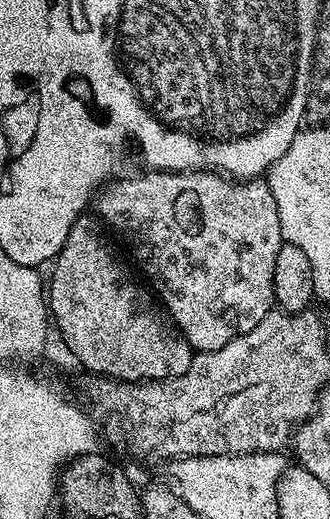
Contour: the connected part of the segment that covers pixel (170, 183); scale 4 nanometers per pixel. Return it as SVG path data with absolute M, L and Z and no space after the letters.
M144 171L141 177L120 180L105 184L97 192L95 212L109 230L112 228L132 248L133 259L148 276L151 292L193 351L218 351L273 312L275 264L285 240L267 180L229 179L215 171Z

